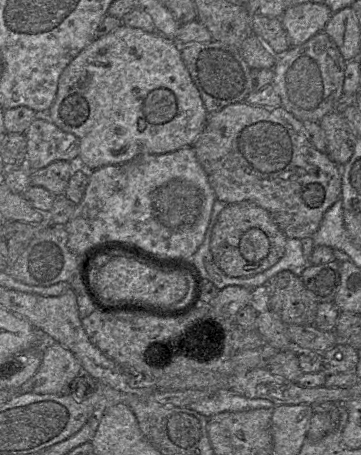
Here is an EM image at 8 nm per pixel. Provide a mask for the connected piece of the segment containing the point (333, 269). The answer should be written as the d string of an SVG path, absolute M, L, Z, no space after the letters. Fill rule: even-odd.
M333 260L320 265L308 264L299 272L305 287L314 295L318 303L334 303L340 287L340 263Z

